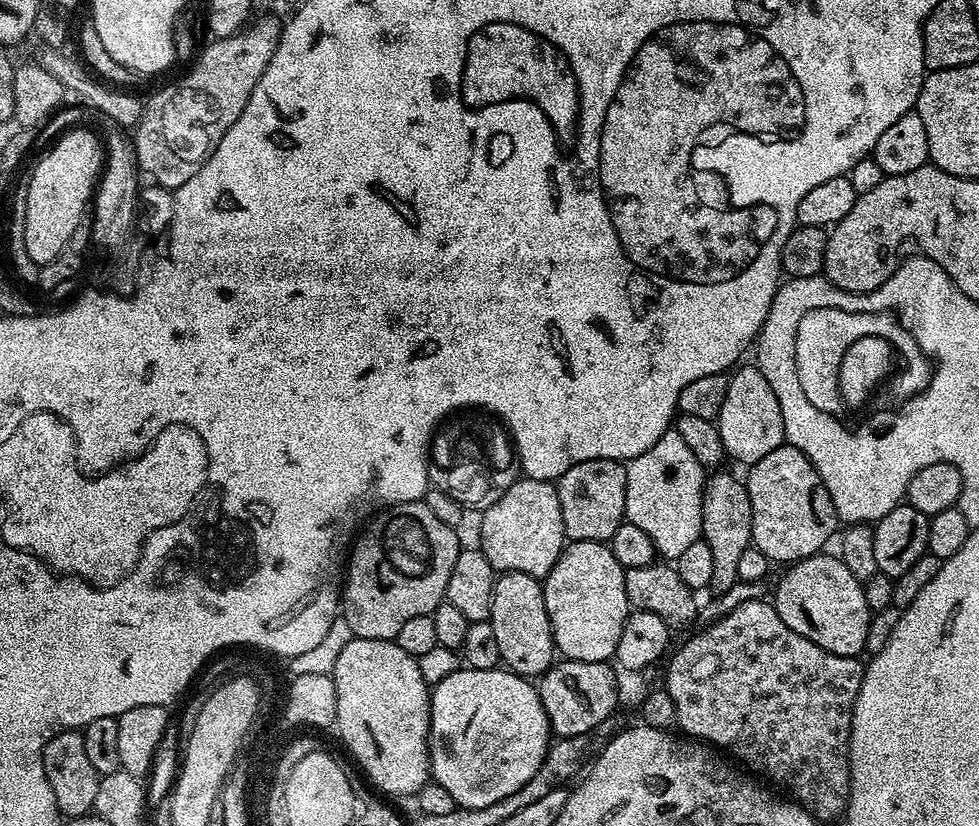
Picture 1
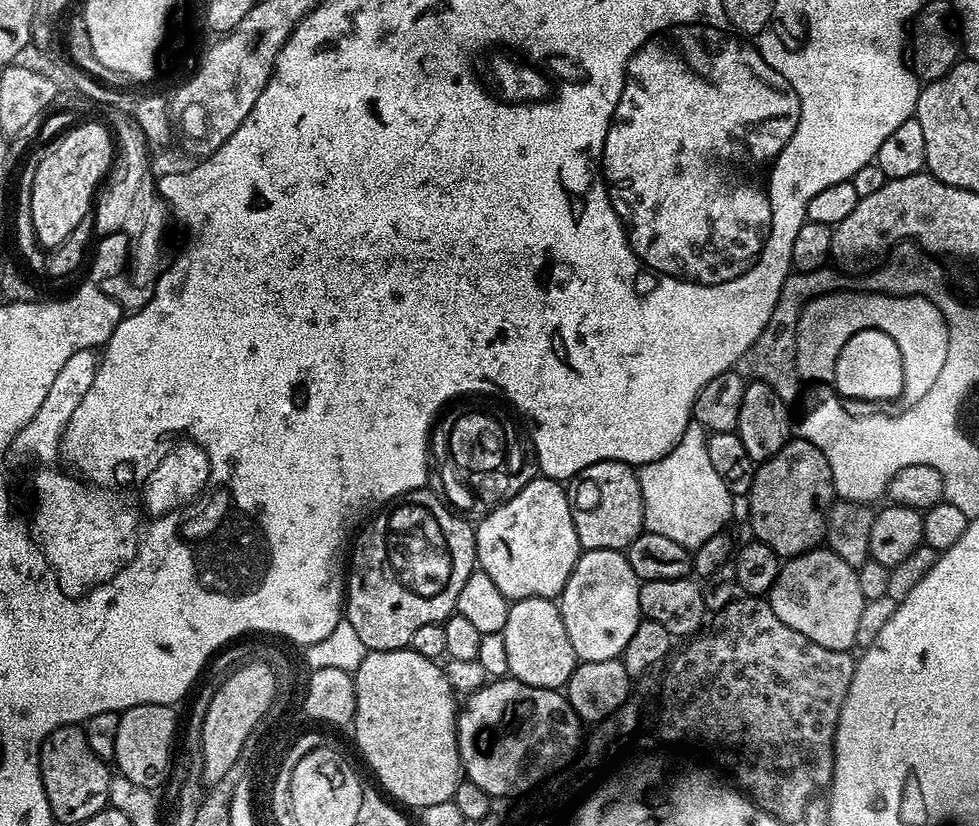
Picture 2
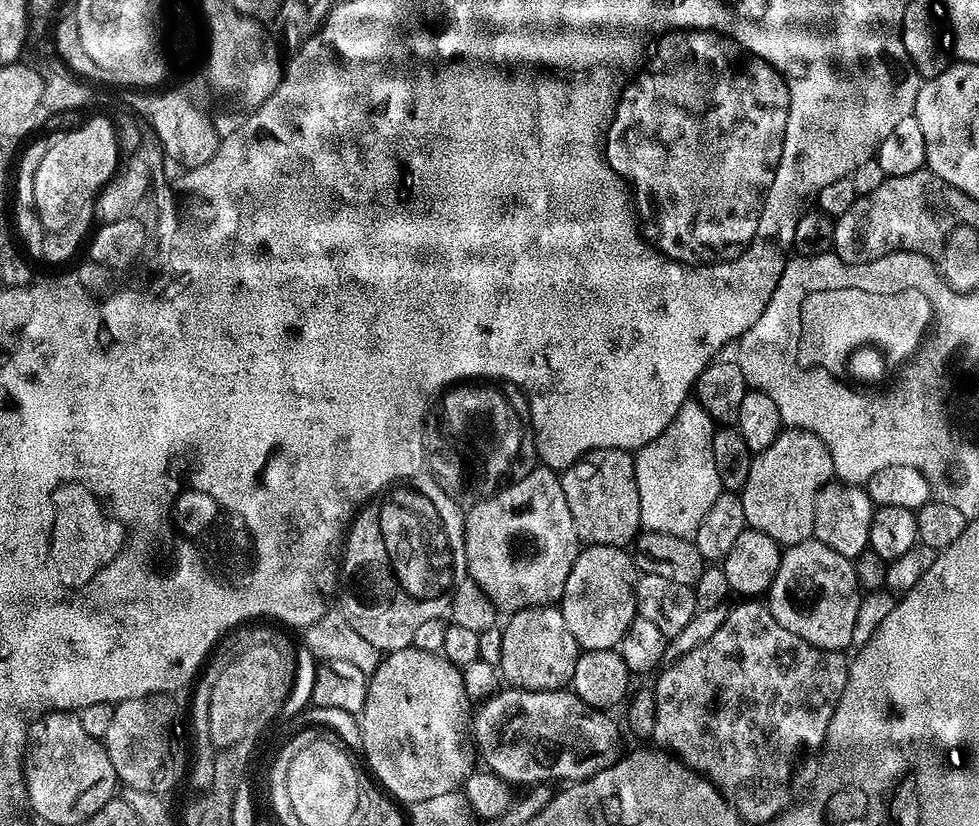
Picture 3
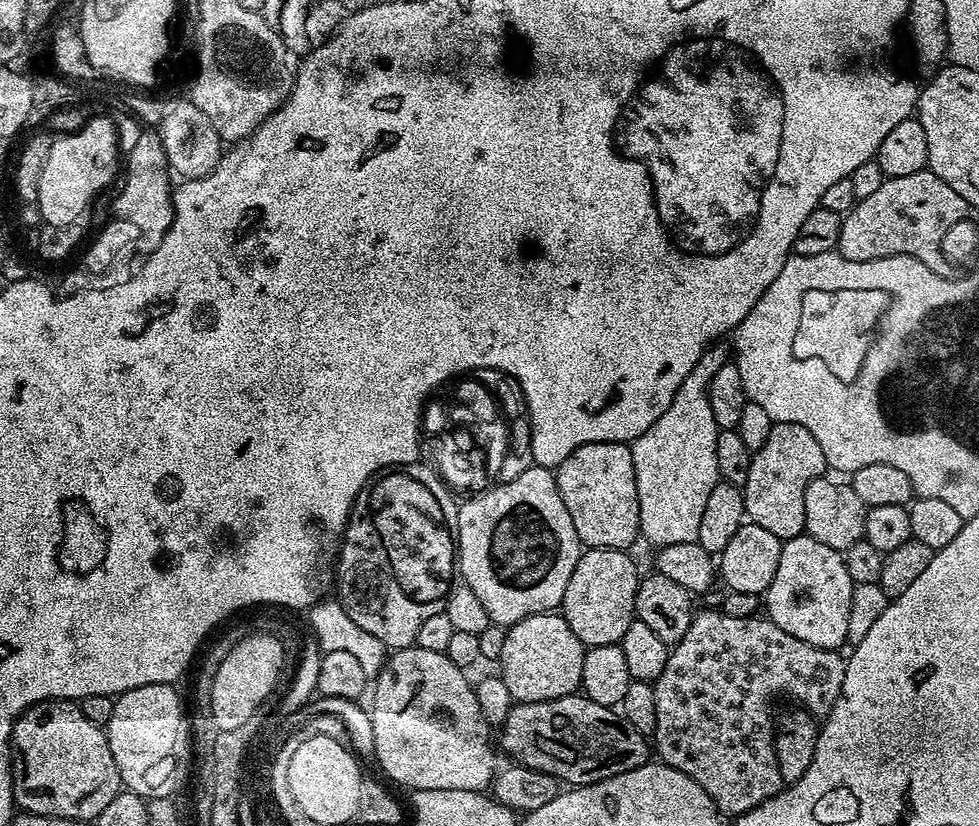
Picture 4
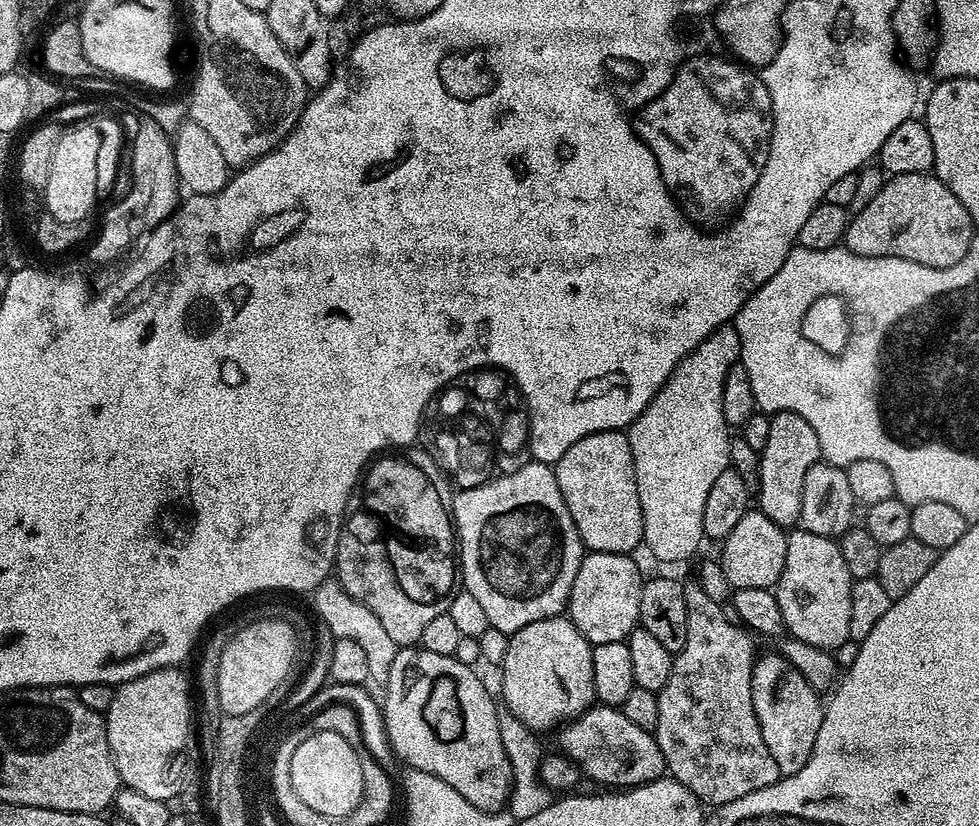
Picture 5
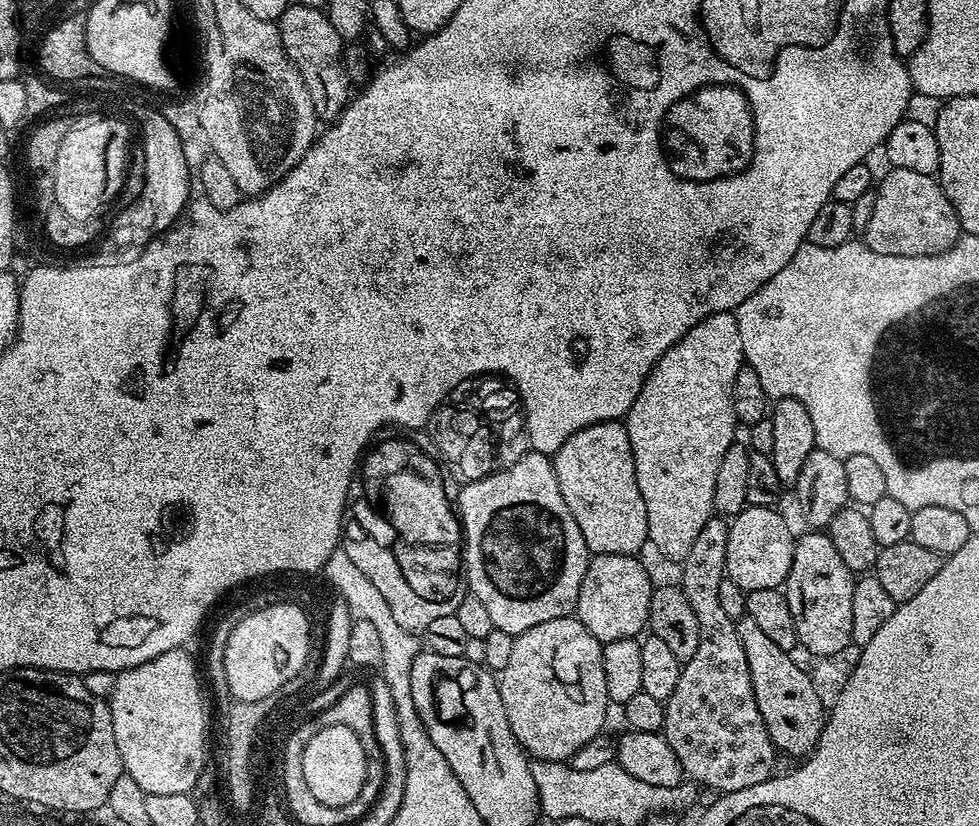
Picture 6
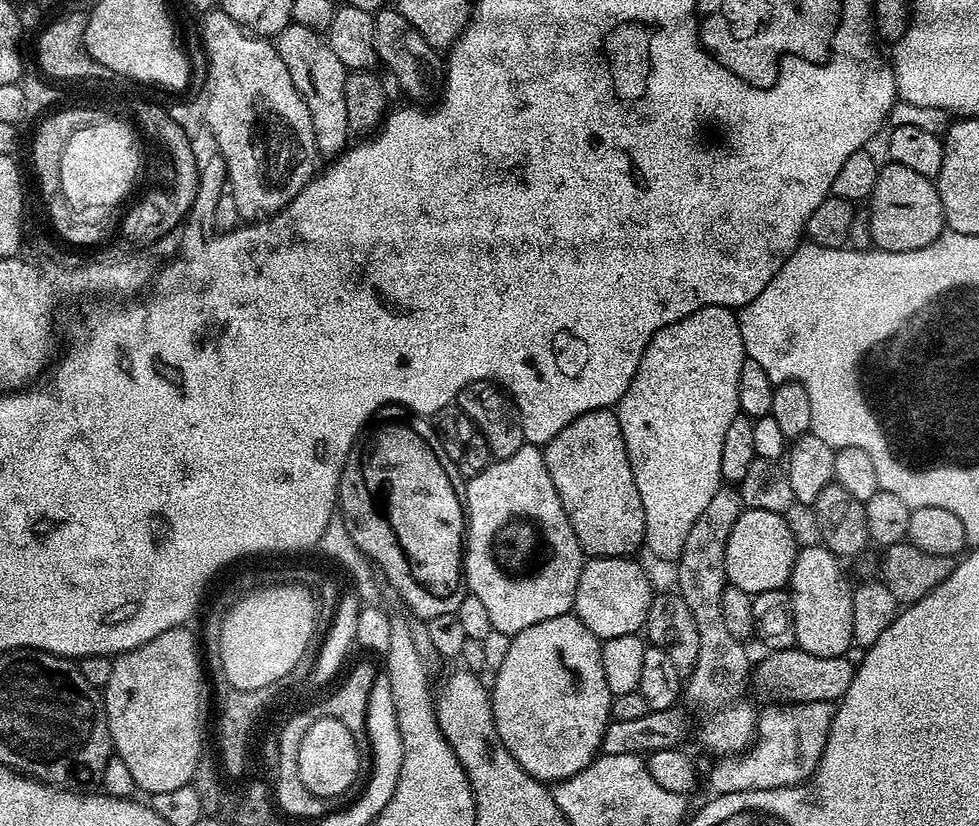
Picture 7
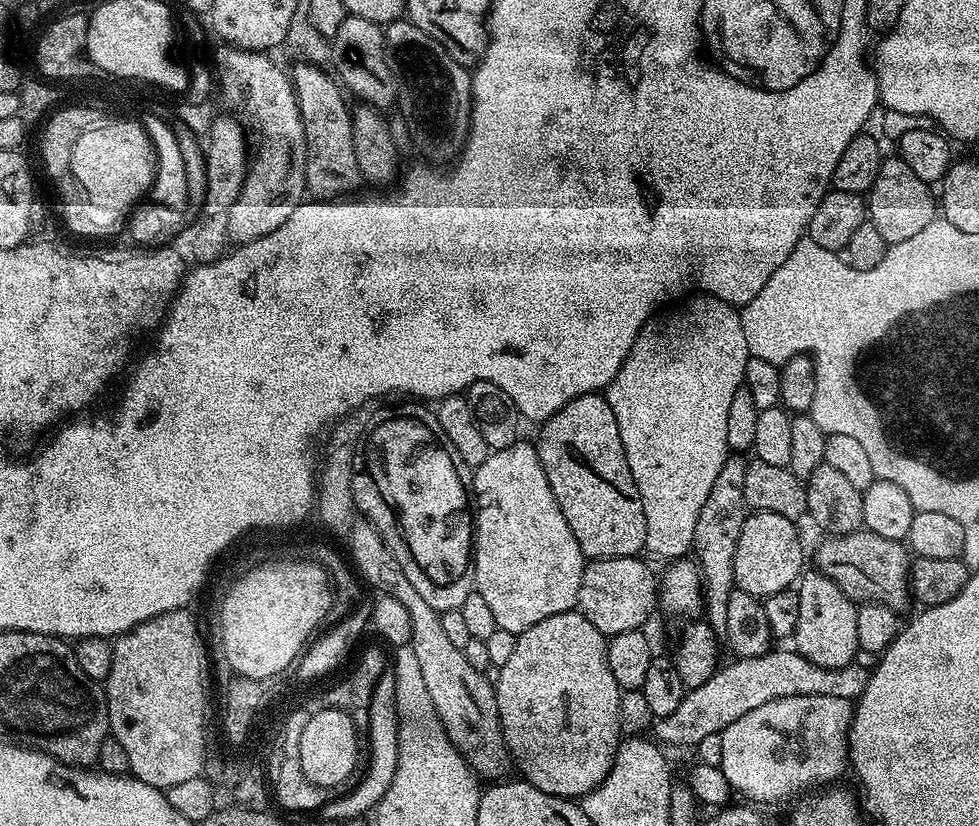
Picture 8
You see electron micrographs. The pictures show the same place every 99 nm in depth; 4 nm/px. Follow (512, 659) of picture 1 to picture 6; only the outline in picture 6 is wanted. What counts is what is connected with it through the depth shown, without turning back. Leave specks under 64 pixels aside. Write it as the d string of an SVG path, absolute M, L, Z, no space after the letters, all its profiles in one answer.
M575 615L541 622L524 632L524 692L504 692L502 706L506 706L506 722L510 722L514 738L532 760L568 762L576 751L605 731L604 719L610 701L606 694L606 674L602 671L603 649L600 640Z

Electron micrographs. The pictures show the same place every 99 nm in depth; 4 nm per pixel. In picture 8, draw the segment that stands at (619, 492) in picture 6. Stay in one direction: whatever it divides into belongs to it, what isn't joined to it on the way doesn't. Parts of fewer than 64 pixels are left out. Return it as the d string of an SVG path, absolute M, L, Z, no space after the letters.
M594 392L575 396L539 428L540 437L535 437L534 443L542 470L546 470L558 510L562 510L585 557L601 560L643 553L646 514L626 462L614 410L607 399Z

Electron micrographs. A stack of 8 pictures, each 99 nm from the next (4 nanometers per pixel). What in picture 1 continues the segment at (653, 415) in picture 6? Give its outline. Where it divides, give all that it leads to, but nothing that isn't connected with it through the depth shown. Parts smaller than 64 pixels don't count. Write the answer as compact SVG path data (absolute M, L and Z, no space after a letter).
M669 430L662 434L662 438L653 448L646 450L646 454L638 457L638 465L644 471L644 476L629 475L626 482L626 510L624 511L627 523L638 526L638 530L646 530L646 534L652 540L657 553L665 561L675 562L686 549L694 546L694 542L701 539L702 530L702 494L706 470L690 454L690 446L682 438L680 432Z

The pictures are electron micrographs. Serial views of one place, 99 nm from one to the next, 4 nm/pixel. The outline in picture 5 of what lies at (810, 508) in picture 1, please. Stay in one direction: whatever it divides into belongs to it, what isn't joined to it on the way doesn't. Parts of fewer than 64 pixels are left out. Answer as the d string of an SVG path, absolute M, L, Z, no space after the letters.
M774 412L770 416L770 435L766 437L766 446L760 454L760 479L758 489L760 493L755 493L754 500L758 503L758 510L770 518L778 527L788 530L800 523L800 511L802 510L802 482L806 482L806 474L810 466L821 463L822 457L818 446L818 434L814 434L814 426L806 422L793 412Z

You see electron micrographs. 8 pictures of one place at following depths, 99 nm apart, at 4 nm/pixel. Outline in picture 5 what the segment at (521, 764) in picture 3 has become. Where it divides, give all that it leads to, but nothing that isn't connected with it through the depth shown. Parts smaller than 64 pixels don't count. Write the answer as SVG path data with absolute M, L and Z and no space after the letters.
M593 706L582 713L574 720L569 720L563 726L555 729L557 753L563 753L573 761L585 777L589 776L592 780L604 784L600 786L615 786L617 789L637 788L639 784L654 782L665 775L666 769L662 750L658 746L653 733L642 730L641 727L634 725L626 714L612 706Z

